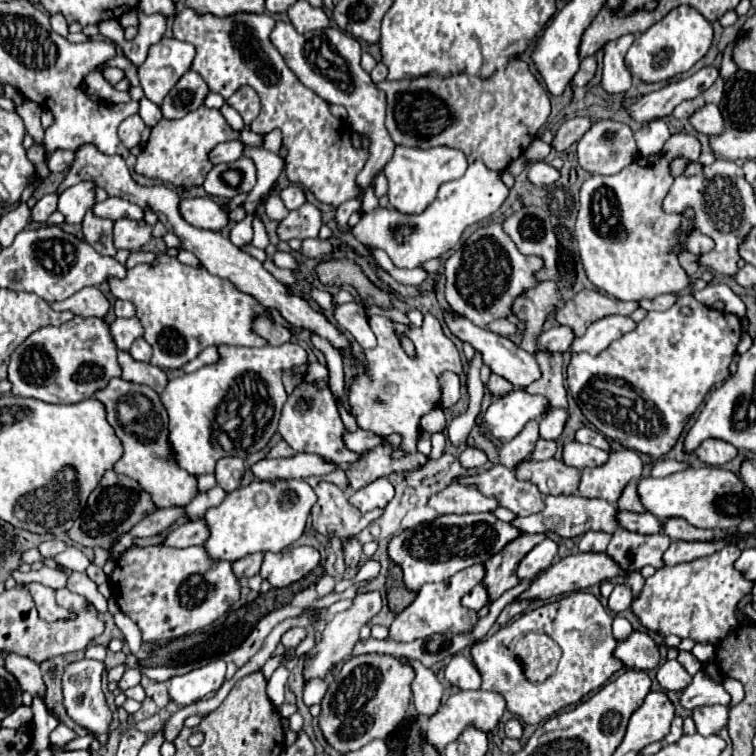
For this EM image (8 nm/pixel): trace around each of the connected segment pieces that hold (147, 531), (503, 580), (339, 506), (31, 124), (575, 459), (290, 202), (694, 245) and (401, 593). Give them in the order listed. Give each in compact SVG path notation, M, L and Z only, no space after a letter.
M182 508L156 510L154 514L140 520L128 534L132 534L134 538L148 538L148 536L154 536L154 534L160 534L160 532L168 530L180 518L180 514L182 514Z
M522 534L518 540L510 542L500 554L492 556L490 560L484 562L484 580L482 586L488 590L488 604L478 610L478 616L488 614L488 606L498 600L506 590L514 588L518 584L516 568L518 562L542 540L546 538L544 534Z
M320 482L314 492L318 502L312 508L312 526L324 536L336 536L340 540L352 538L382 514L380 508L362 514L350 506L346 494L330 482Z
M30 100L18 106L18 116L24 120L26 132L34 138L36 144L44 142L44 128L40 126L40 114L42 114L42 108Z
M568 442L562 448L562 462L566 466L574 466L578 470L582 468L594 468L602 466L608 460L608 452L600 450L592 444L580 444L580 442Z
M288 186L288 188L284 188L284 190L280 192L280 198L284 200L284 204L286 204L288 210L296 210L296 208L300 208L300 206L306 202L306 194L304 194L304 190L298 188L298 186Z
M690 232L690 236L686 238L686 250L692 254L708 252L712 246L714 246L714 242L706 236L698 236L698 232Z
M392 566L388 570L388 576L386 576L386 598L388 598L388 608L398 614L402 612L406 606L410 606L416 598L414 592L406 590L404 582L402 582L402 570L400 566Z

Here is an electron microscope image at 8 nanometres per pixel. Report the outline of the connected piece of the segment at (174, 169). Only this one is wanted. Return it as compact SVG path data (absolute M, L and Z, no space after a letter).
M202 106L194 112L188 112L180 120L162 118L152 128L146 148L136 158L136 172L146 178L154 178L164 184L172 184L176 188L202 186L202 180L206 178L206 174L212 168L212 164L208 160L208 152L220 142L238 140L238 138L240 138L240 134L228 126L228 122L220 114L220 110L212 110L206 106Z

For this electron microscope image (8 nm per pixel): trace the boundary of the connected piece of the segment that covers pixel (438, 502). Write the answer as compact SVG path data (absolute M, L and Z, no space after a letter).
M460 482L434 494L428 502L440 514L466 514L466 512L492 512L500 506L494 496L484 496L476 486L464 486Z

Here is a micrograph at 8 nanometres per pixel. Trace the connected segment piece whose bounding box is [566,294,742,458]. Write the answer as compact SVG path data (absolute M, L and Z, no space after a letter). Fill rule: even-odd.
M678 294L672 308L664 312L648 312L634 332L614 340L598 356L588 352L574 354L568 364L566 382L582 414L598 432L626 448L660 458L676 444L680 432L684 430L684 422L688 422L688 418L704 402L704 396L712 390L712 386L722 384L728 378L728 366L736 354L740 336L742 324L738 316L704 306L692 294ZM682 306L690 306L692 316L682 316Z

